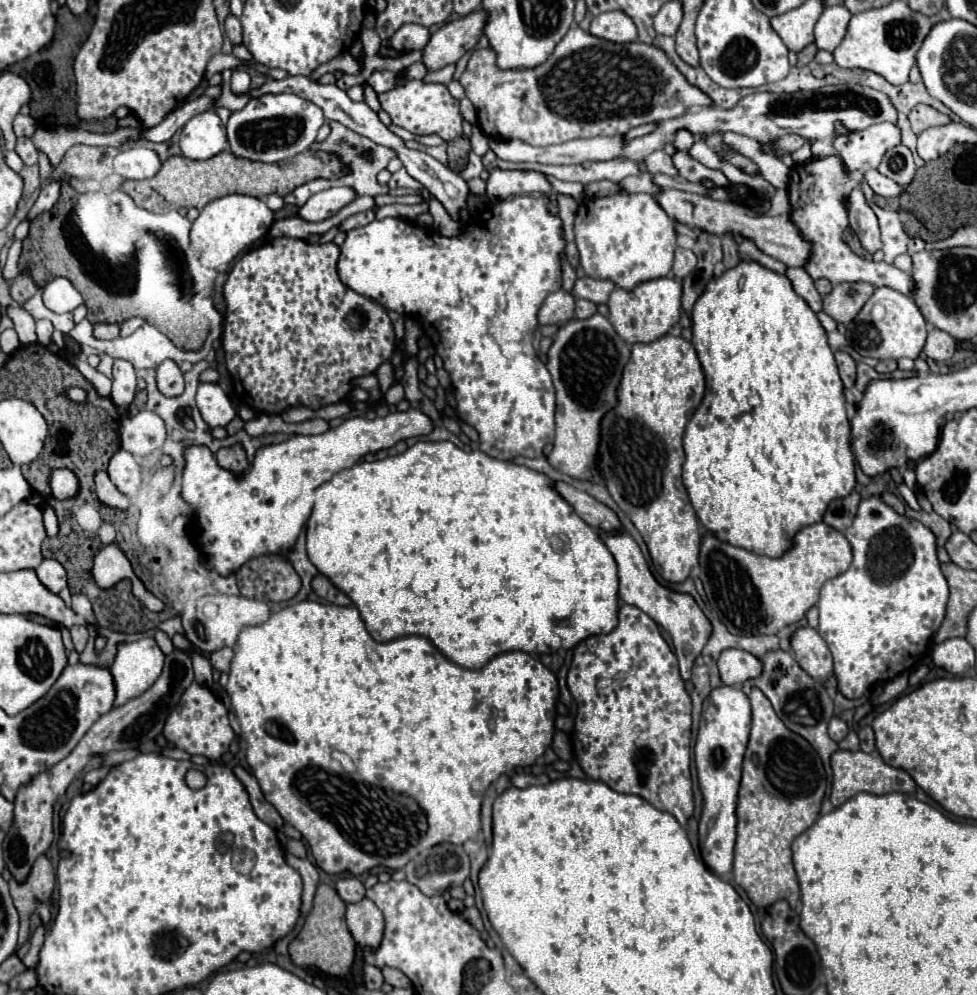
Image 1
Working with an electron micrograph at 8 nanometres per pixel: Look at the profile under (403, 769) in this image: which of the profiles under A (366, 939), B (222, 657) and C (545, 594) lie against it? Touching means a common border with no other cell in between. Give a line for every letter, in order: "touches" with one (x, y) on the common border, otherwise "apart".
A: apart
B: touches (232, 658)
C: touches (435, 646)

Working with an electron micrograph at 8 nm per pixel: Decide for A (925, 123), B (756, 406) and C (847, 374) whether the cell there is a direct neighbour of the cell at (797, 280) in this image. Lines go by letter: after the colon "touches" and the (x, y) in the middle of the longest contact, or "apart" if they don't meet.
A: apart
B: touches (799, 294)
C: apart

